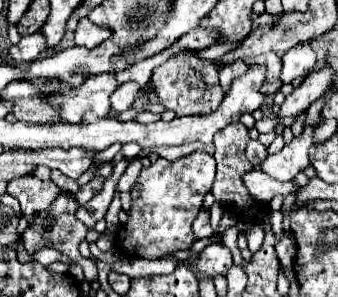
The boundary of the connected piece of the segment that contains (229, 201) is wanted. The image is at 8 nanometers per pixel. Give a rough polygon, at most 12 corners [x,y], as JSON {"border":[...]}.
{"border":[[247,127],[215,137],[213,195],[231,213],[257,221],[269,211],[245,189]]}

